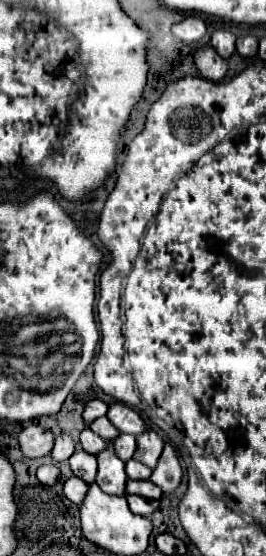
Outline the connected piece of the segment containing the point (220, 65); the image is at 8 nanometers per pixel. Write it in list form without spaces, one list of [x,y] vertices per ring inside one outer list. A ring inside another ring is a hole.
[[[207,44],[207,46],[199,46],[193,54],[195,58],[195,66],[201,72],[203,78],[209,78],[213,82],[219,82],[225,78],[227,74],[227,62]]]

